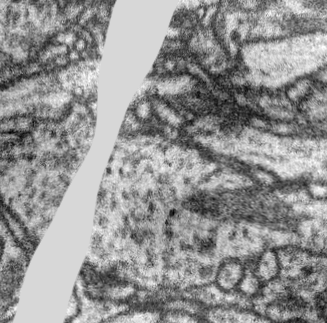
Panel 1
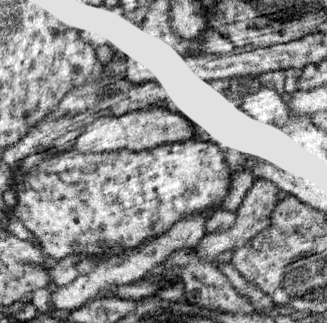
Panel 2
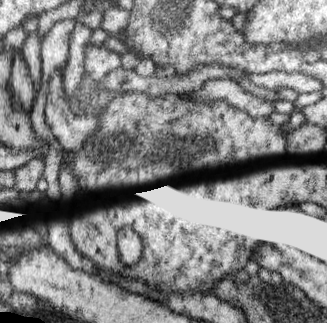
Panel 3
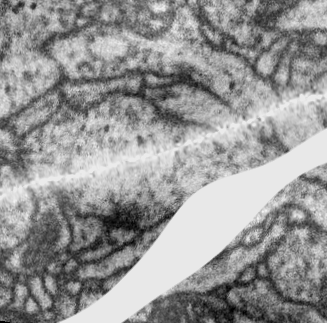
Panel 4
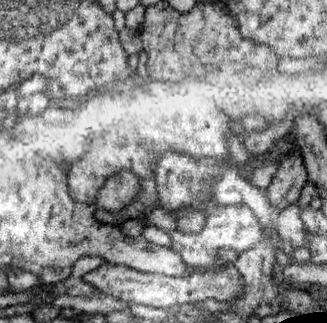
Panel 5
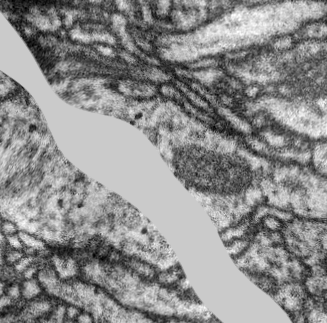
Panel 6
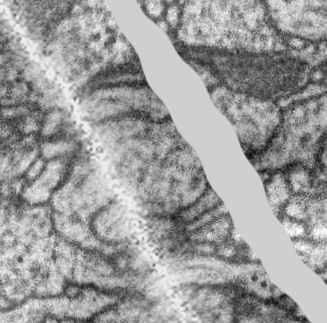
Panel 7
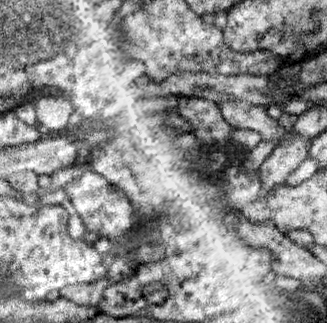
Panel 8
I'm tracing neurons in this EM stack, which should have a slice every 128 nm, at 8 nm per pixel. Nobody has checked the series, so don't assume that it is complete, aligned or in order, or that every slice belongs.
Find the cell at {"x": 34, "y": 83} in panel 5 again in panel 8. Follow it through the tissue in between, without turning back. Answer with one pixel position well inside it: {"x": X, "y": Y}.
{"x": 52, "y": 113}

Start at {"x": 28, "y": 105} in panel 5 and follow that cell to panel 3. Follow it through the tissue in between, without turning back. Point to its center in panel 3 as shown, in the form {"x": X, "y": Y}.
{"x": 20, "y": 85}

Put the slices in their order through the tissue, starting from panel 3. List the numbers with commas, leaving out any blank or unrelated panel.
3, 8, 5, 7, 2, 4, 1, 6

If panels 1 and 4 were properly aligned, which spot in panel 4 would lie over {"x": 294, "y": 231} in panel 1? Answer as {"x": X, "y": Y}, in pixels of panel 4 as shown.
{"x": 294, "y": 200}

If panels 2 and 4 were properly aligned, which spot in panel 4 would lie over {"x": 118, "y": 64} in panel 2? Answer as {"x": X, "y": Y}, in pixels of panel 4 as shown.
{"x": 138, "y": 43}

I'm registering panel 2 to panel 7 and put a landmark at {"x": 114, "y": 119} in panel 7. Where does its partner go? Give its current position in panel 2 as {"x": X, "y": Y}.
{"x": 83, "y": 148}

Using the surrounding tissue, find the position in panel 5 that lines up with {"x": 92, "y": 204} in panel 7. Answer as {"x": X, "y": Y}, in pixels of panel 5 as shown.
{"x": 97, "y": 182}

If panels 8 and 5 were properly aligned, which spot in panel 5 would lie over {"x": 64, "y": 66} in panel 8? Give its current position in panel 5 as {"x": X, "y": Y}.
{"x": 63, "y": 36}

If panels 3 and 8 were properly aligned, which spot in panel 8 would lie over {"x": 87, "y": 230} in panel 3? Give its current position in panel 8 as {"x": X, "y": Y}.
{"x": 119, "y": 297}

